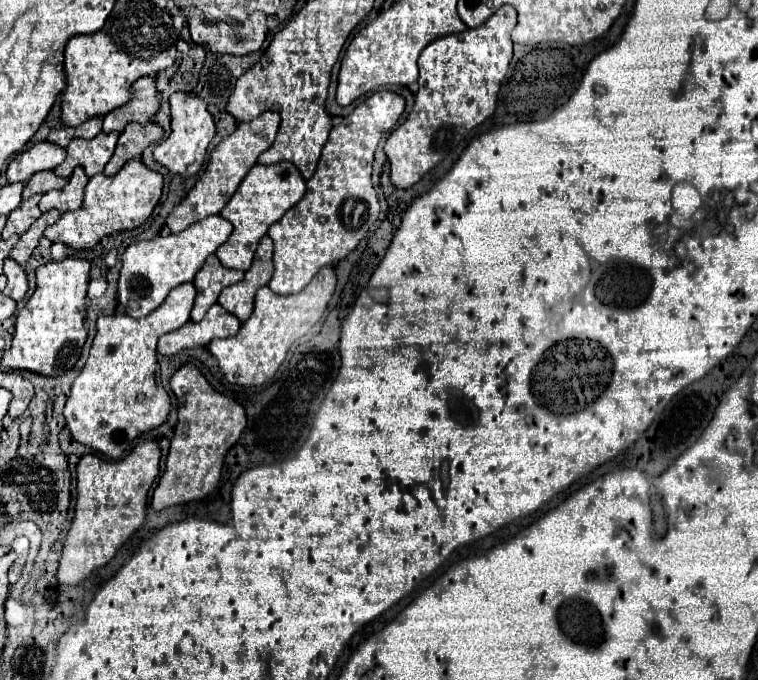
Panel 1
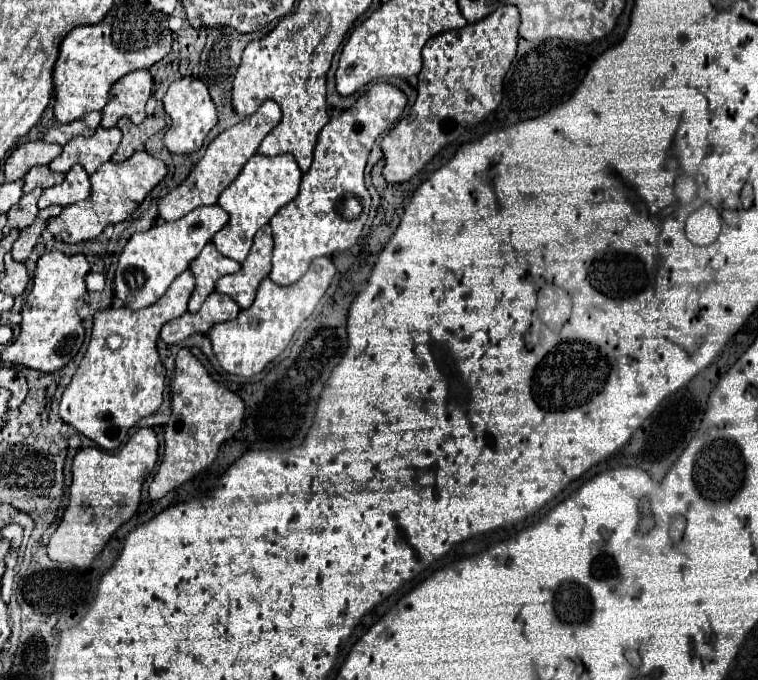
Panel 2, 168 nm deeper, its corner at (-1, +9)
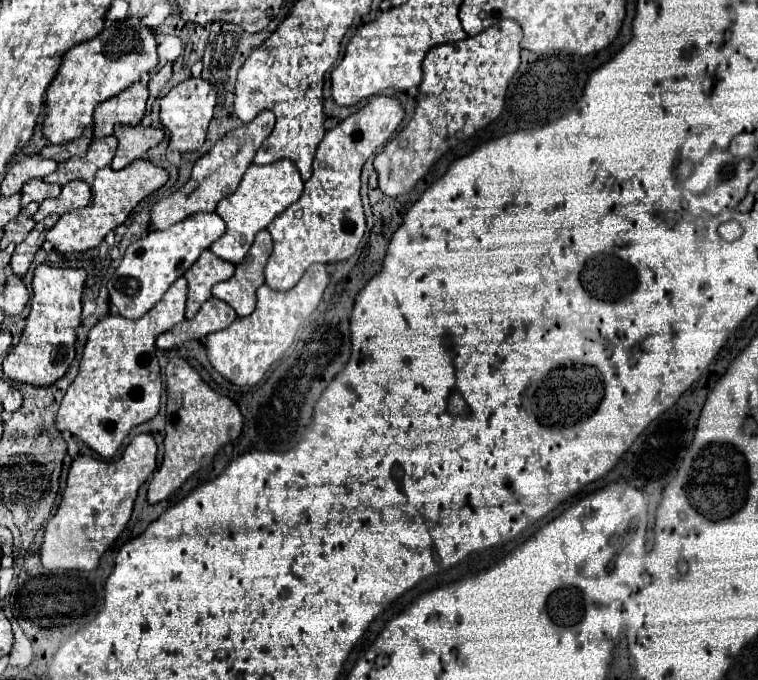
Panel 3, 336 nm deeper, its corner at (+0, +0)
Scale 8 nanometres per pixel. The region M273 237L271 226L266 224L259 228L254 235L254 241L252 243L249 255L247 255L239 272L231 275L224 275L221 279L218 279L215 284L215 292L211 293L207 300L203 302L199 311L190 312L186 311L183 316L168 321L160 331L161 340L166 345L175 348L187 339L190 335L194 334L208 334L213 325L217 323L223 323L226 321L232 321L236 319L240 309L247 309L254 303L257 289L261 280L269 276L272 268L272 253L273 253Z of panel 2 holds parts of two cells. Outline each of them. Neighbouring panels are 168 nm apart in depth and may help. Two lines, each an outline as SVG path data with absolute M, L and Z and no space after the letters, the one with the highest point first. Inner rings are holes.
M266 224L259 228L239 272L218 279L215 292L229 295L240 309L249 308L254 303L261 280L271 272L273 242L271 226Z
M211 293L203 302L199 311L186 311L183 316L168 321L160 331L161 340L175 348L194 334L208 334L213 325L232 321L239 313L239 305L229 295Z

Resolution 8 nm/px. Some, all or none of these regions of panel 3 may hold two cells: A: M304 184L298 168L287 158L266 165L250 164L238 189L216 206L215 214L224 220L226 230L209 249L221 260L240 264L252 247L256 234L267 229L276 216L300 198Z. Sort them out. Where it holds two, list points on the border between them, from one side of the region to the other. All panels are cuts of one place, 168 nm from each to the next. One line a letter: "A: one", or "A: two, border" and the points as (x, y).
A: one

